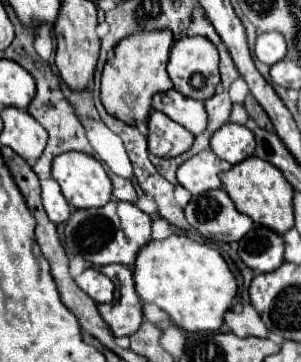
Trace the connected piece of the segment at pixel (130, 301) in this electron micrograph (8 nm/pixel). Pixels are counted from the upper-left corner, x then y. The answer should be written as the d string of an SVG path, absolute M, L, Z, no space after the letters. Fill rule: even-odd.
M123 267L123 297L121 297L121 301L99 303L97 309L115 337L131 335L139 329L139 323L143 321L143 307L135 293L133 275L127 267Z

